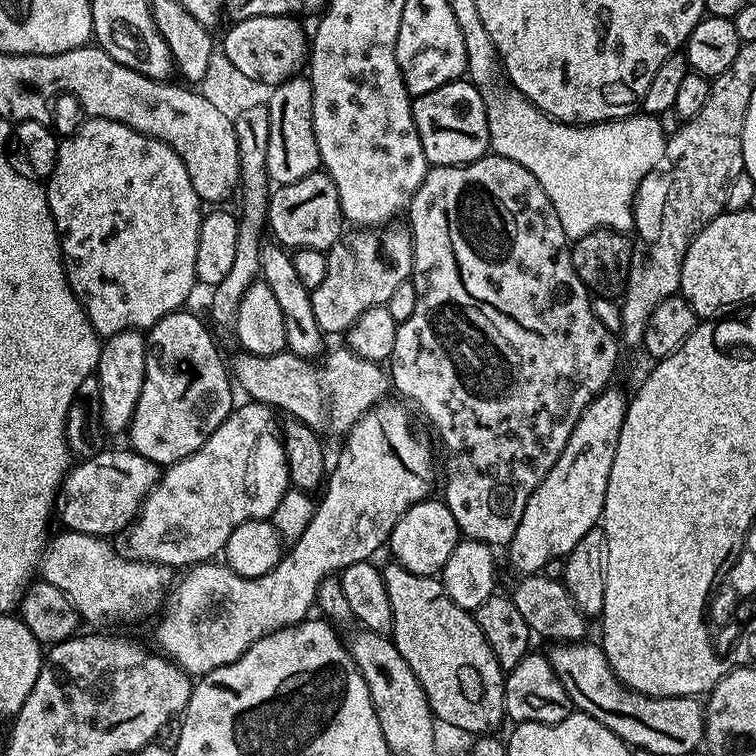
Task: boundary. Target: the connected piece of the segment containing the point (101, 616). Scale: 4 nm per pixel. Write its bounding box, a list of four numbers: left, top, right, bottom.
[38,530,173,630]

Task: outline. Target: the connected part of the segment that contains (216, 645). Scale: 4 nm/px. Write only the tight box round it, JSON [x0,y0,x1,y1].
[156,400,436,678]

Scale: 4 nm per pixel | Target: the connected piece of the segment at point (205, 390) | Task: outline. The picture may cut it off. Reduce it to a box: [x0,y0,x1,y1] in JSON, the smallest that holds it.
[130,310,234,466]

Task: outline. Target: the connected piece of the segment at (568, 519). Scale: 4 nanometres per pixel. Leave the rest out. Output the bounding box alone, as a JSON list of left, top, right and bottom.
[506,386,629,574]

